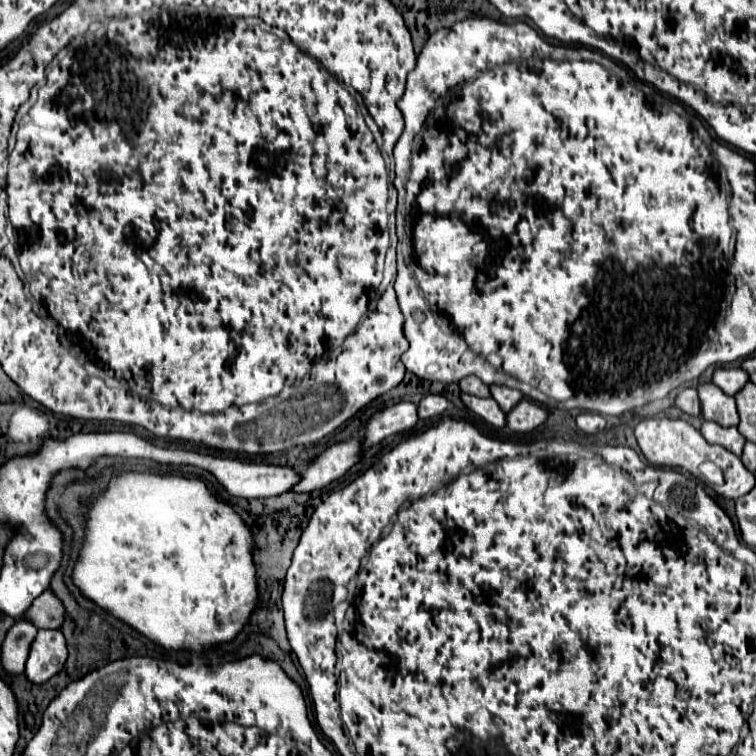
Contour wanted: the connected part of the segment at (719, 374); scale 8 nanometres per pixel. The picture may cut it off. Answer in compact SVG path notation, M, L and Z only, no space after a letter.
M717 368L713 372L713 382L727 396L735 396L745 386L745 382L749 382L749 374L741 368Z

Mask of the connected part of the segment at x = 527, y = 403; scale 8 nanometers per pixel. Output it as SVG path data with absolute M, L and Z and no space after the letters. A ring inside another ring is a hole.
M523 398L513 410L507 412L507 426L513 432L531 432L539 424L543 424L547 412L529 398Z

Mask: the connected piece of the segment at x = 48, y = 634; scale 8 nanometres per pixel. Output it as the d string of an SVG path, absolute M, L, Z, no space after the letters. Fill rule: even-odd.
M39 630L31 644L31 654L25 664L25 676L31 684L43 684L53 678L67 660L67 646L61 630Z

